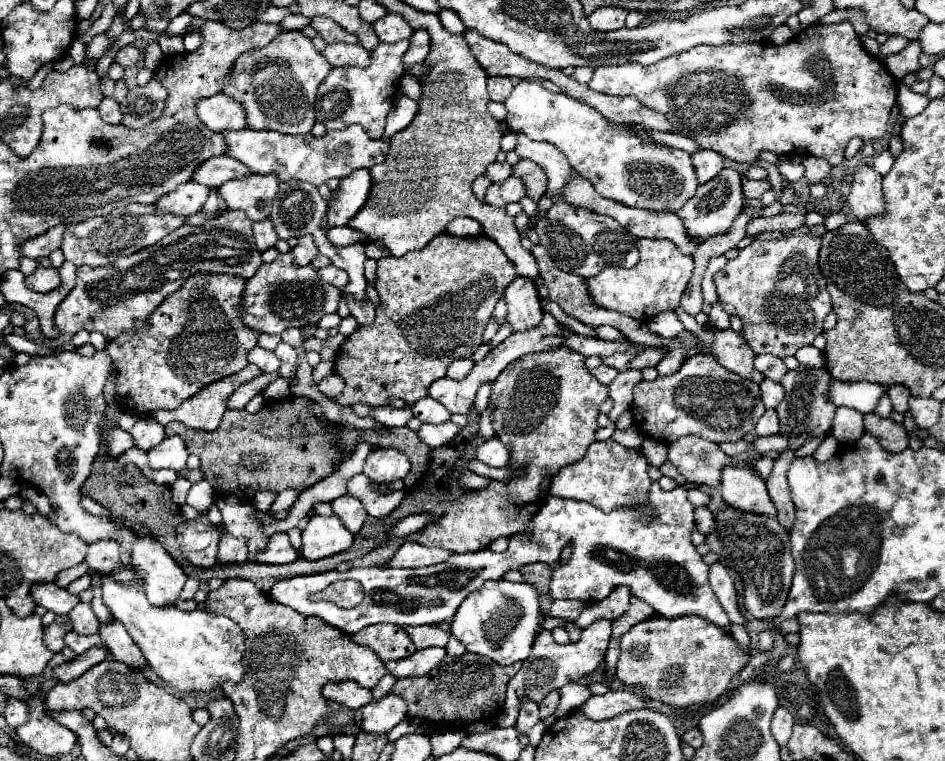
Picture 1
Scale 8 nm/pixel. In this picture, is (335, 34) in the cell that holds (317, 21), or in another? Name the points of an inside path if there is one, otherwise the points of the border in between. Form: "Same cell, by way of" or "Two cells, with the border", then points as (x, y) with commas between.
Same cell, by way of (329, 25)

